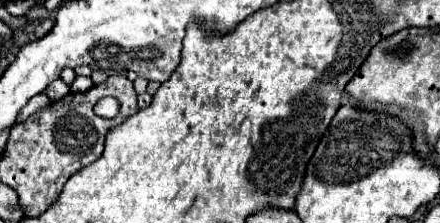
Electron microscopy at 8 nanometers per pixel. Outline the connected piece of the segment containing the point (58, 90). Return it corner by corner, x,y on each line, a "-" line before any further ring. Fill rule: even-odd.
60,79
54,85
50,85
50,89
46,89
46,95
50,97
50,101
58,101
60,97
66,97
70,93
70,87

